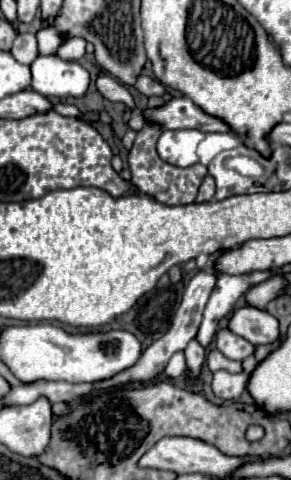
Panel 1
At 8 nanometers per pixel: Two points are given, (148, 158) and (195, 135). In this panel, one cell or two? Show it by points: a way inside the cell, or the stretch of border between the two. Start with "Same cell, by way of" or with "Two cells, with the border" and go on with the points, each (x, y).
Two cells, with the border (164, 129), (163, 133), (159, 136), (156, 149), (159, 156), (165, 162), (179, 168), (188, 168), (193, 166), (193, 164), (200, 163)

